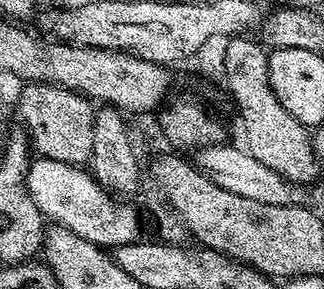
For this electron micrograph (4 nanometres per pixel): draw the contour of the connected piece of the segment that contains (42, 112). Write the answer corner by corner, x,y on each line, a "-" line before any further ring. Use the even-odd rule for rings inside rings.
24,82
19,91
19,115
30,146
42,158
83,165
91,158
96,108
78,91
56,83

